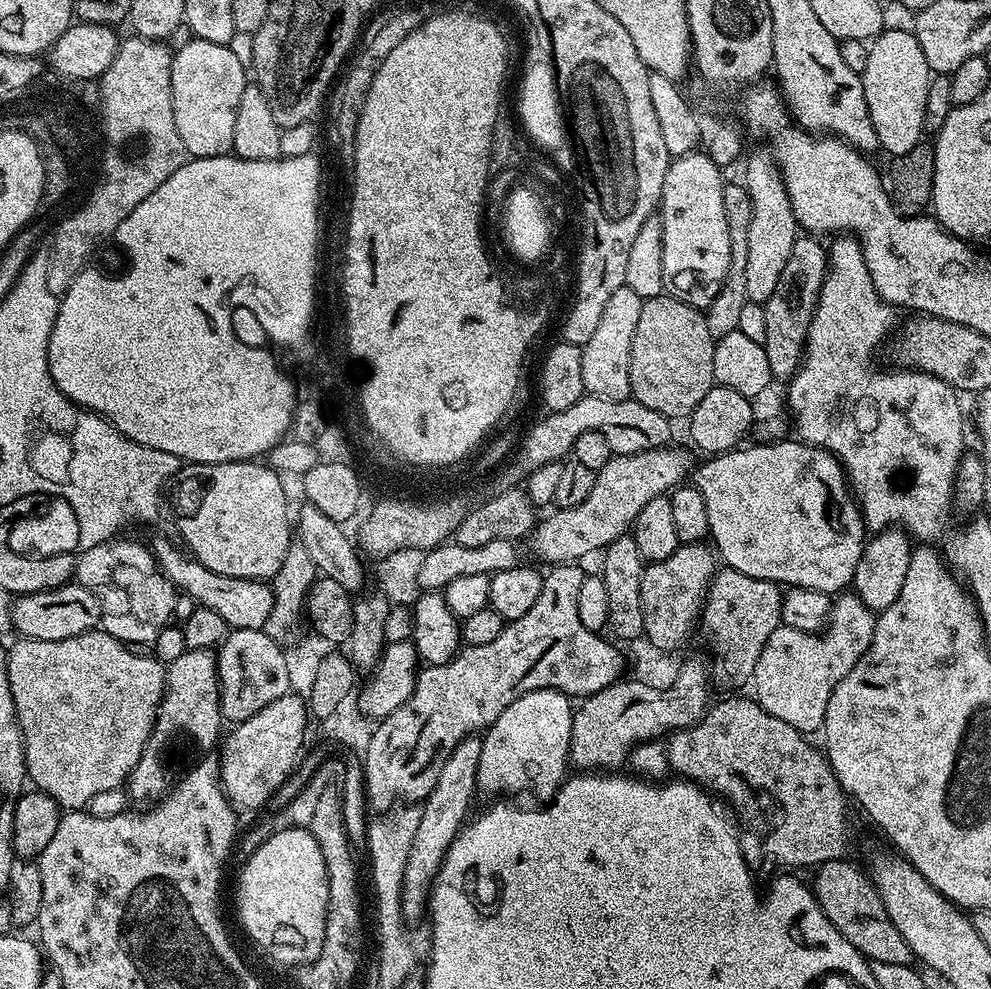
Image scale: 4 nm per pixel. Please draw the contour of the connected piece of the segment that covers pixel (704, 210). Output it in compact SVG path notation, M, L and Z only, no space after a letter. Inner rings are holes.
M697 150L685 156L675 157L666 170L658 205L658 215L662 222L664 292L676 300L681 300L701 310L707 310L710 302L714 302L730 270L730 258L732 257L730 230L726 226L726 206L722 206L726 183L724 175L722 169L708 156L707 151Z

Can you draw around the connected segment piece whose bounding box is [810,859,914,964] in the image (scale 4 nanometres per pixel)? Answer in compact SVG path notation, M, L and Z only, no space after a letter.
M847 859L831 860L815 869L816 877L810 880L812 893L820 903L820 909L834 922L834 926L862 955L872 962L894 962L895 964L912 964L914 957L906 938L898 934L898 926L890 920L886 906L867 875L864 876L848 864Z

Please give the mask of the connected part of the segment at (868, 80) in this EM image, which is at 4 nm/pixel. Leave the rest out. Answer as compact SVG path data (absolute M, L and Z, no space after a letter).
M892 26L885 27L884 31L876 37L875 40L868 44L868 57L866 58L866 70L862 73L864 81L864 93L866 94L866 106L870 110L870 122L874 126L874 134L878 134L878 142L883 151L889 152L889 157L895 158L906 154L906 150L914 150L916 144L921 143L922 137L925 135L924 119L926 118L926 90L928 89L928 82L930 73L928 71L928 63L926 57L922 54L922 46L918 46L918 38L915 31L904 28L892 28Z

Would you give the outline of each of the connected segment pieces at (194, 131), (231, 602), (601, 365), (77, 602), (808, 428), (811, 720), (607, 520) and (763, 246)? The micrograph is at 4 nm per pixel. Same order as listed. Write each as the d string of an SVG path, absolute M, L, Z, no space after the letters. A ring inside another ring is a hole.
M193 38L182 50L172 57L172 109L174 110L174 126L178 130L178 138L182 138L184 151L189 157L226 156L232 152L234 142L234 118L238 114L238 102L242 98L242 90L246 83L246 70L237 55L232 54L229 45L218 45Z
M158 538L150 544L156 563L162 573L171 583L187 596L194 598L199 607L209 608L222 622L226 622L229 629L241 628L242 630L261 630L264 623L270 618L270 610L274 606L274 594L271 583L262 580L251 580L250 578L230 578L230 574L214 574L198 563L191 555L188 555L182 548L176 548L168 539Z
M626 283L614 290L614 294L610 294L602 319L598 321L598 327L590 337L590 342L583 344L580 350L582 382L587 395L603 400L626 400L631 397L630 346L634 342L634 329L638 326L638 317L642 314L644 302L644 299L634 294L634 290L630 290Z
M69 582L54 590L35 592L25 596L15 597L12 604L12 624L20 631L21 637L30 640L45 640L46 642L58 642L62 638L74 638L83 632L91 632L100 623L100 596L95 591L84 588L77 582Z
M840 234L833 240L836 241L832 248L830 244L827 249L828 273L824 275L824 285L818 294L808 336L804 339L804 355L800 367L786 384L795 435L805 444L826 450L843 464L852 494L860 505L865 529L869 533L875 534L889 526L899 526L913 541L936 542L932 540L942 539L952 520L952 491L956 489L956 471L966 451L961 397L957 389L942 382L942 378L915 370L883 372L872 365L876 347L884 339L885 343L897 327L898 312L880 297L878 290L874 290L866 258L856 237Z
M840 594L833 599L832 611L828 613L828 623L819 632L794 630L781 623L780 628L774 630L774 634L770 634L762 655L758 657L758 666L750 681L751 687L756 687L754 699L762 706L762 710L766 710L766 714L774 714L774 718L782 718L782 722L790 722L790 726L794 726L802 733L819 733L824 727L826 710L830 694L834 694L834 686L838 686L838 682L842 682L842 678L846 678L846 674L854 670L858 658L866 654L874 638L876 617L877 613L871 612L860 596Z
M672 447L655 448L629 456L613 455L612 460L606 462L606 466L602 466L602 470L596 473L590 494L586 494L586 498L582 502L578 502L578 506L556 508L545 520L543 517L532 529L526 544L532 547L533 554L538 559L545 560L545 565L548 566L565 562L580 562L583 561L583 556L588 556L591 552L596 551L599 553L607 548L610 542L614 542L619 536L625 535L636 520L638 510L642 510L642 506L646 506L646 502L650 502L650 498L658 498L671 493L691 477L694 471L694 461L692 462L691 454L684 448Z
M767 151L756 152L749 158L742 183L752 203L750 238L746 242L746 294L751 303L764 305L778 287L778 278L782 278L786 258L790 258L790 250L794 250L798 225L783 179Z

